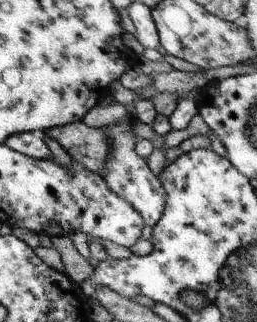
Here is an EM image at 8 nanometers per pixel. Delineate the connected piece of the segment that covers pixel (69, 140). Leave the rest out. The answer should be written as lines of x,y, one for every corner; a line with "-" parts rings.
72,122
51,127
44,134
54,139
72,161
101,177
103,161
111,148
102,128
91,128
82,122

